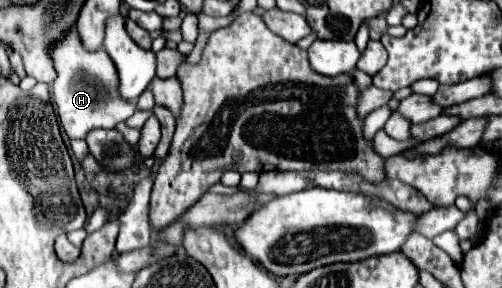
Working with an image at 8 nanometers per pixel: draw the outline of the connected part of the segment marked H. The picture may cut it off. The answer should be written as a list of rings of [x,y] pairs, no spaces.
[[[72,32],[72,36],[64,36],[64,40],[54,46],[52,58],[56,60],[58,72],[52,84],[52,100],[56,104],[56,114],[68,138],[84,140],[90,130],[114,128],[118,122],[134,114],[136,104],[124,104],[124,100],[116,96],[116,68],[104,50],[84,52],[84,48],[80,48],[78,34]]]

